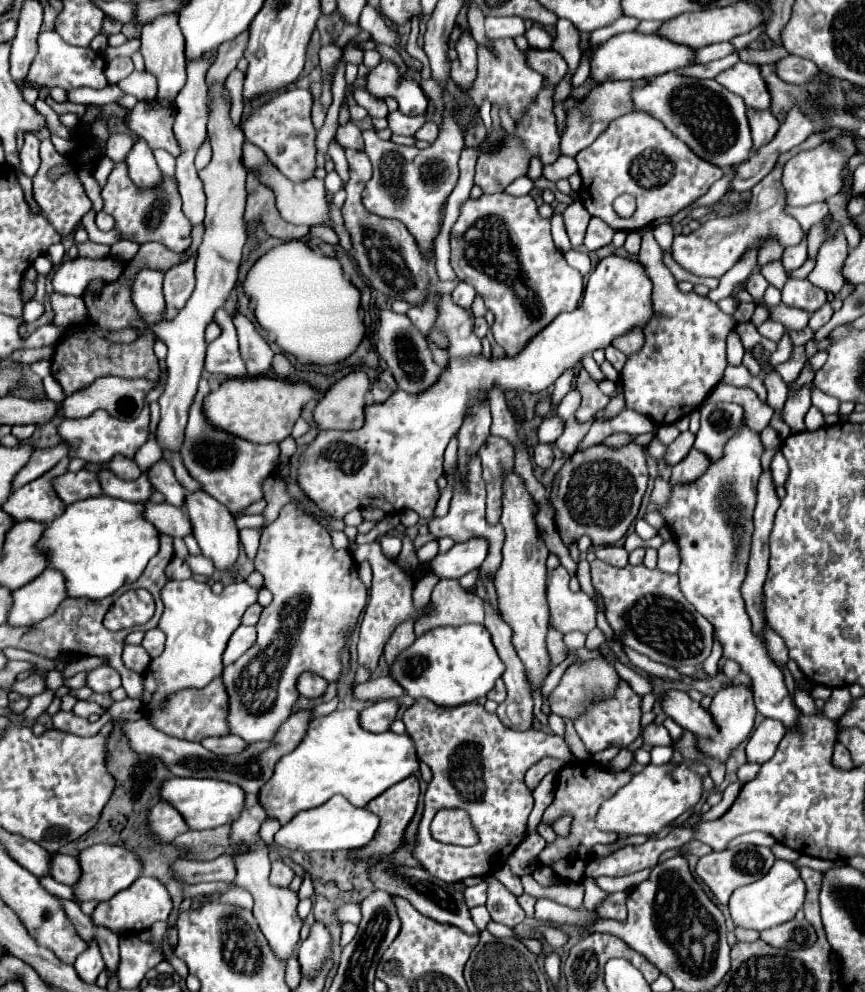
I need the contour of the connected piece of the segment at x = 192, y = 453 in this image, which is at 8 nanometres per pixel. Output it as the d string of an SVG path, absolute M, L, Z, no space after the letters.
M199 382L199 392L195 396L195 404L189 412L189 422L185 430L185 442L181 448L181 458L189 474L203 484L203 490L211 494L215 500L219 500L223 506L229 508L229 512L235 516L241 508L247 508L249 504L263 498L261 482L267 474L273 470L273 462L279 456L277 444L251 444L247 440L241 440L237 436L229 436L225 432L219 432L217 428L211 428L201 412L201 402L209 394L209 382Z

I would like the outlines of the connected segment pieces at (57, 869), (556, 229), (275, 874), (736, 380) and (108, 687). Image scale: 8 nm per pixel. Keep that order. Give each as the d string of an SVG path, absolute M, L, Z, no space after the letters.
M53 854L49 860L49 868L51 868L51 878L61 884L71 886L79 878L79 862L73 856Z
M553 214L551 217L551 234L555 247L562 253L569 251L572 246L565 230L563 216Z
M273 862L271 864L271 884L289 886L293 876L295 876L295 872L287 864L283 864L283 862Z
M743 364L741 366L727 366L723 372L723 378L721 378L721 384L729 384L735 387L744 387L744 384L747 384L748 387L757 392L759 398L767 398L767 390L765 390L761 378L753 378Z
M99 666L87 674L87 682L93 688L93 692L113 692L121 686L121 676L111 666Z

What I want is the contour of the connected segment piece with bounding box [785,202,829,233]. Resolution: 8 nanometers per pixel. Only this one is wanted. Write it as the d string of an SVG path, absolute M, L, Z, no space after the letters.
M818 202L805 207L794 208L787 206L785 211L788 214L792 214L793 217L796 217L806 233L813 224L820 222L829 214L829 208L826 202Z

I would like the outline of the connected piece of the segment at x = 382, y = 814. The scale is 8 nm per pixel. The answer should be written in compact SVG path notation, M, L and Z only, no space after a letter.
M409 776L409 778L401 780L401 782L397 782L395 786L385 790L381 796L373 798L365 808L369 812L373 812L375 816L379 816L379 828L377 828L377 832L375 832L375 836L373 836L373 840L369 844L365 844L359 850L349 852L349 860L361 860L361 858L371 858L371 856L391 856L393 852L403 848L405 830L407 830L409 822L415 816L417 800L419 800L419 782L417 782L415 776Z

